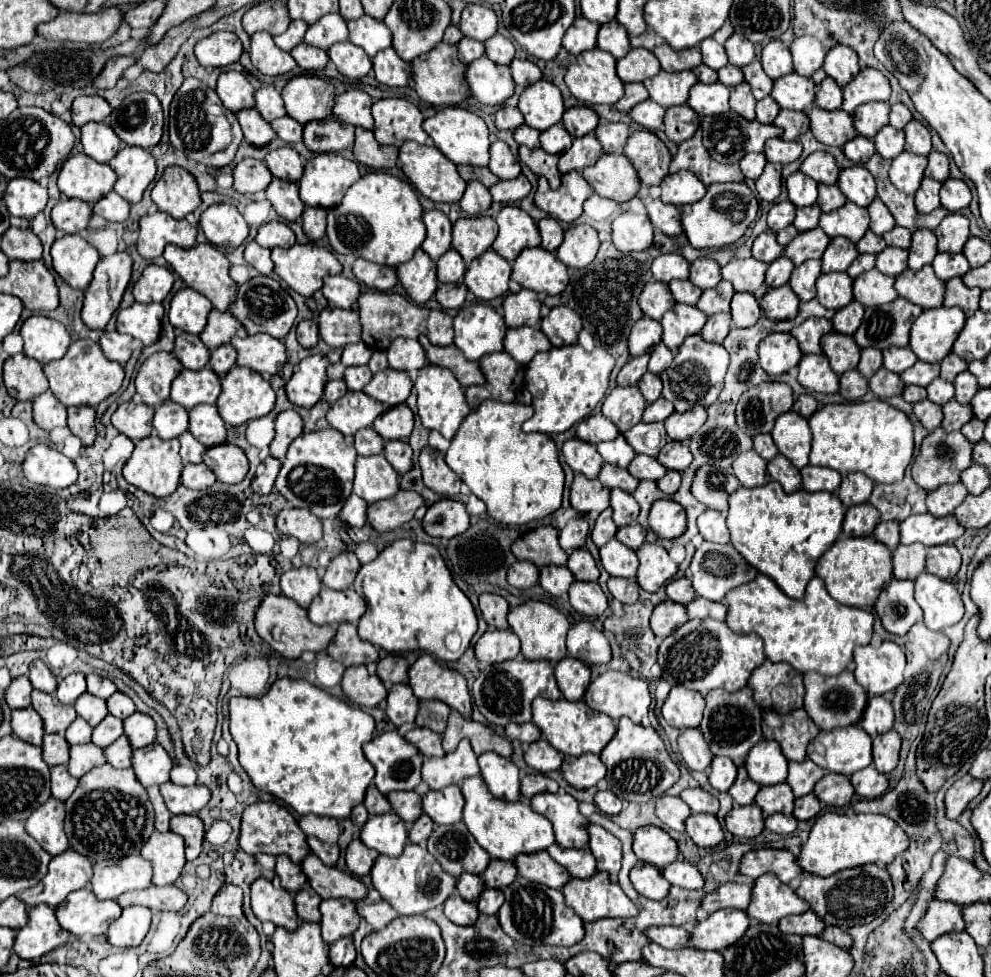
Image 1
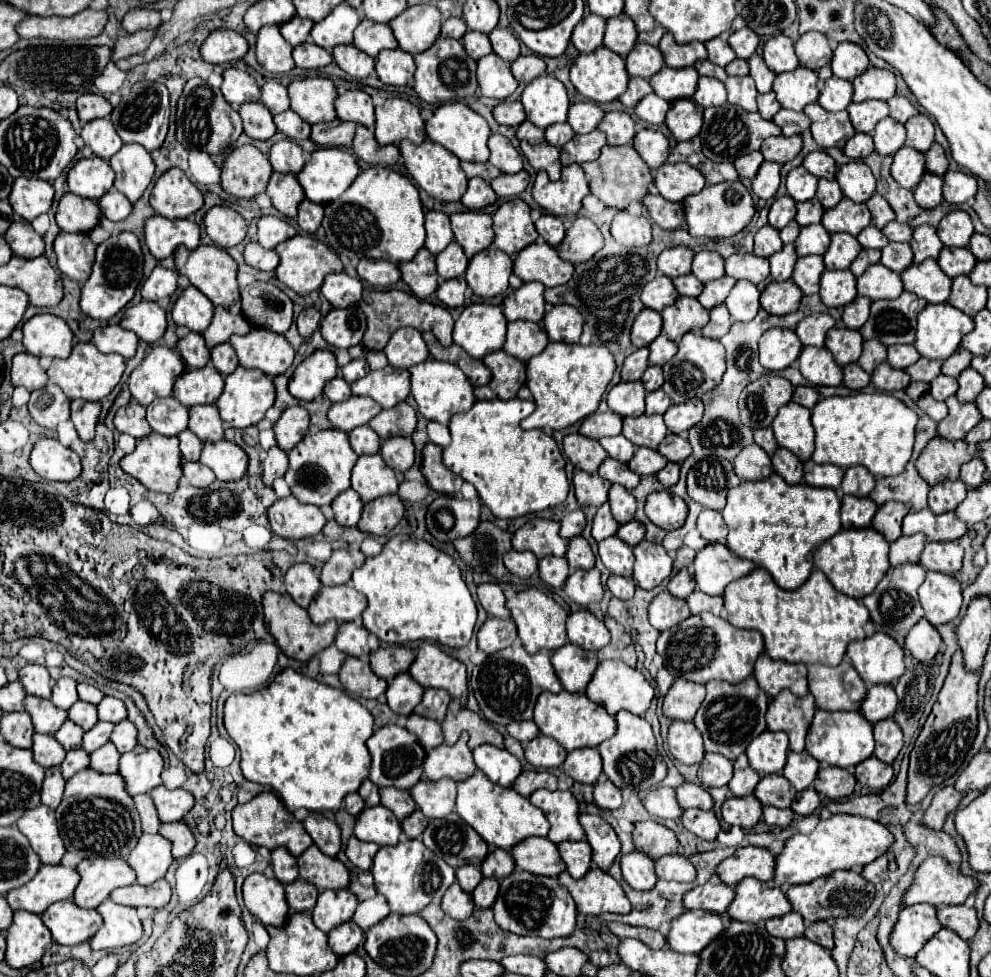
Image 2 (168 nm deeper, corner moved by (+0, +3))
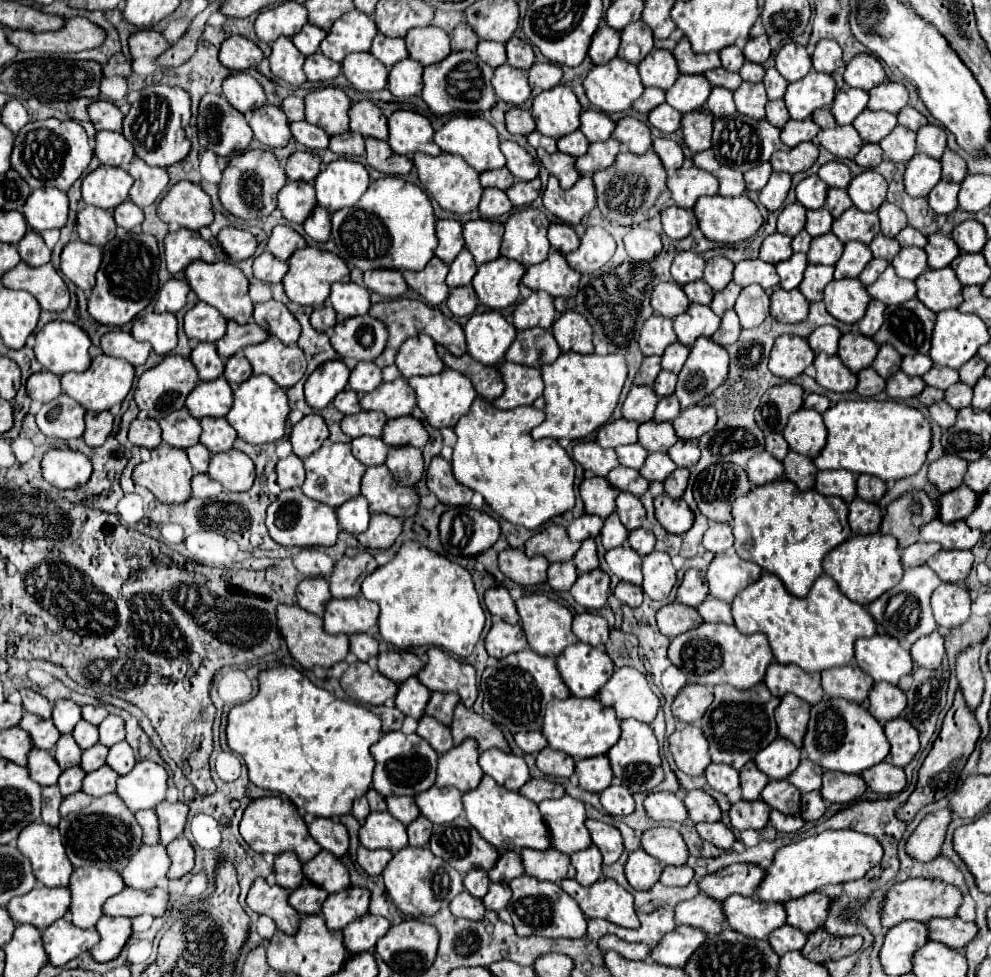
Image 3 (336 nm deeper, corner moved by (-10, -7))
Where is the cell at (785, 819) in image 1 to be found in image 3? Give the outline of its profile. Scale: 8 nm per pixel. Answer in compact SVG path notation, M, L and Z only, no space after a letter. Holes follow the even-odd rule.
M772 810L770 822L780 832L798 832L804 826L802 816L786 816L786 814L778 812L778 810Z

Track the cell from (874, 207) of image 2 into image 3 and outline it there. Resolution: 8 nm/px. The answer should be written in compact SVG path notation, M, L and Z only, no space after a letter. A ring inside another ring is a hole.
M884 202L880 206L878 216L880 216L880 224L882 224L882 234L886 234L890 238L894 238L902 228L908 226L906 214L898 206L894 206L890 202Z

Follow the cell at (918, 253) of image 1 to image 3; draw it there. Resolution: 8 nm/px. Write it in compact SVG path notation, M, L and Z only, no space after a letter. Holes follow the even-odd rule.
M930 234L924 250L928 254L930 268L946 268L960 254L960 248L956 246L956 242L944 234Z

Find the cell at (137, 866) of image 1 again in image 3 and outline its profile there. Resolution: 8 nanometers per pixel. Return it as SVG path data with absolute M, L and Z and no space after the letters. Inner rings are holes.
M74 868L70 876L70 922L78 928L94 928L102 916L102 904L118 894L124 884L116 870Z

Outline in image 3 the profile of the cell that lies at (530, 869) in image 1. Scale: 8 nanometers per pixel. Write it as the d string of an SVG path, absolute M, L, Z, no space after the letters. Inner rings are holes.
M522 848L520 856L522 856L522 864L524 864L528 876L534 876L538 880L556 882L556 884L568 876L570 856L562 854L554 848L544 850L544 852L538 852L532 848Z

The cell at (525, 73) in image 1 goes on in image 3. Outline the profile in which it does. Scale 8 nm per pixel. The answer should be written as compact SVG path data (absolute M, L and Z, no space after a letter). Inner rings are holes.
M552 62L534 64L528 70L528 74L530 74L530 86L534 92L550 90L550 88L558 86L562 80L562 68L558 64L552 64Z

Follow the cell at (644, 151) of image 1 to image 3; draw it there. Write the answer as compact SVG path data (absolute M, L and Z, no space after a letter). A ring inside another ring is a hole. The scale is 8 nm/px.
M656 138L654 140L654 152L660 156L660 160L662 160L662 164L664 164L664 168L668 172L674 172L674 170L678 170L682 166L682 160L684 160L682 148L674 140Z

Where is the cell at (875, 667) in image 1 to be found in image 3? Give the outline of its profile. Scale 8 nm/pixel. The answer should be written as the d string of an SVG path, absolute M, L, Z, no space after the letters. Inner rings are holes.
M876 634L872 638L860 638L854 644L854 656L858 666L876 682L886 680L890 684L898 684L902 676L912 672L910 652L890 636Z

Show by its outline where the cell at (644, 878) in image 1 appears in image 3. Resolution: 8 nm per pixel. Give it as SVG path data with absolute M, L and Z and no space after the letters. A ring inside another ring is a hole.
M638 848L630 852L628 862L624 866L624 874L632 888L646 890L646 888L652 888L660 880L662 864L650 854L646 854L642 848Z

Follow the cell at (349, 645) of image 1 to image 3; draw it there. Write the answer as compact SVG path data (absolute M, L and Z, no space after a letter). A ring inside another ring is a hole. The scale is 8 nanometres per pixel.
M354 634L350 638L350 652L358 656L358 660L366 662L372 656L378 656L378 642L368 634Z

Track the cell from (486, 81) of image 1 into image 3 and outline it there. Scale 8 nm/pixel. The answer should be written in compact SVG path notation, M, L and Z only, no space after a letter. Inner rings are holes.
M510 64L500 66L494 72L492 86L496 90L496 96L510 104L524 104L530 98L530 86L528 86L528 72L512 68Z

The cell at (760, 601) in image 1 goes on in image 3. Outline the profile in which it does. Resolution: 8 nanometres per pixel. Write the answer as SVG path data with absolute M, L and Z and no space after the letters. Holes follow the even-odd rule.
M762 574L760 580L734 598L731 612L742 634L766 634L776 660L780 664L798 664L804 672L822 672L850 664L854 658L854 642L858 638L870 638L876 632L874 618L866 608L848 600L828 574L822 574L804 598L792 596L778 576Z

